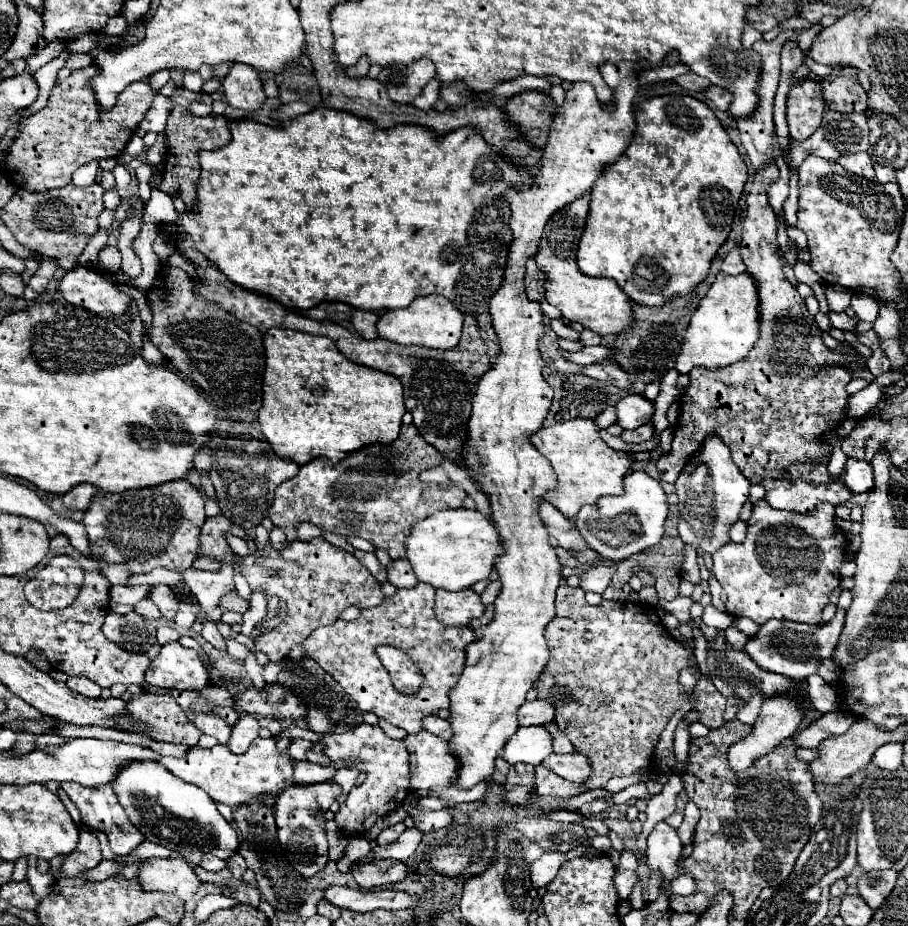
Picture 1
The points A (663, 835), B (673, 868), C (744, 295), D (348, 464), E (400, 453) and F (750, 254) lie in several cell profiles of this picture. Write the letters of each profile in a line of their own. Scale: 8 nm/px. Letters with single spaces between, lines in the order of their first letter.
A B
C
D E
F

